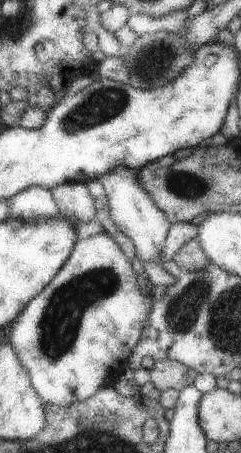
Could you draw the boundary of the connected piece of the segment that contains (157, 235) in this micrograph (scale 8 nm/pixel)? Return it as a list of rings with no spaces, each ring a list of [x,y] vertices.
[[[120,167],[102,175],[99,180],[108,197],[110,218],[132,240],[136,259],[142,263],[157,262],[160,264],[158,260],[161,258],[172,223],[168,220],[167,214],[156,206],[148,191],[143,189],[137,172]]]

